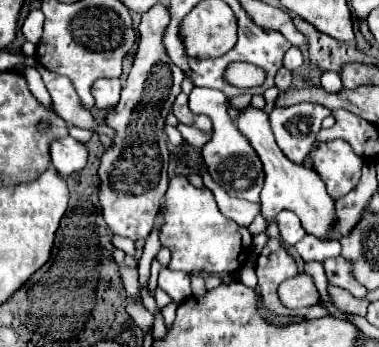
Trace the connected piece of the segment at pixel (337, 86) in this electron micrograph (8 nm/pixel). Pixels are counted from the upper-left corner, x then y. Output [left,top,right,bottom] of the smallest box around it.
[322,73,342,93]

